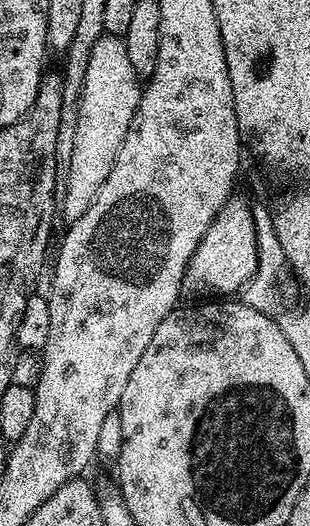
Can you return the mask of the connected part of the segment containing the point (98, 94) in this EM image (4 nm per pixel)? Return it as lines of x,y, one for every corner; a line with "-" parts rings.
105,34
94,46
85,85
82,86
78,132
74,139
74,154
70,165
69,192
62,205
65,221
82,218
82,214
86,214
90,202
98,194
102,182
106,182
110,166
114,166
114,158
118,158
122,138
126,138
126,130
136,113
141,91
141,81
134,66
130,66
123,39

